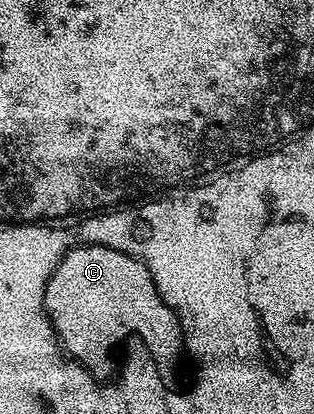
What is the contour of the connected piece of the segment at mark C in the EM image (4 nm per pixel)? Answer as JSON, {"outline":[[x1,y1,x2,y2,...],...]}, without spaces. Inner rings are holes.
{"outline":[[77,245,70,249,48,279,44,303,62,348,99,379,109,378,114,369,115,354,106,353,106,345,107,349,113,347,120,334,131,335,137,329,146,340,145,352,154,356,153,364,162,370,163,378,176,376,182,357,184,361,178,316,160,299,146,264,132,255,124,255,124,251,112,251,112,247,103,245],[106,321,118,321,118,330,106,333]]}

